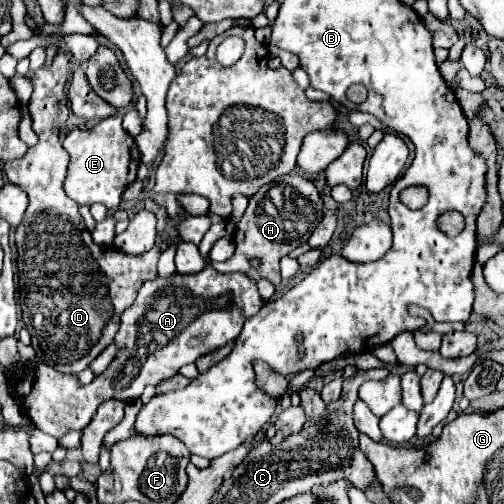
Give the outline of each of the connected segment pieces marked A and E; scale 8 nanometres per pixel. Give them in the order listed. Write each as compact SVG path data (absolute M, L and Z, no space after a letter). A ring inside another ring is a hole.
M206 266L200 274L186 274L186 276L176 274L172 278L156 278L152 282L144 282L144 286L140 288L136 296L134 306L124 310L122 314L122 324L114 338L118 346L118 356L104 374L94 378L90 384L84 385L80 384L80 380L74 378L72 374L62 374L56 368L38 360L34 366L24 366L22 370L20 380L32 381L32 388L24 398L19 399L24 400L26 414L38 430L60 439L70 430L82 430L84 426L88 426L88 422L96 414L96 408L104 400L110 400L110 398L116 398L122 402L136 400L140 398L144 386L148 384L156 386L158 382L178 374L182 366L192 364L200 356L236 340L236 336L242 330L244 318L250 318L252 314L256 314L256 310L260 310L262 304L264 300L260 298L258 288L252 280L244 278L244 274L220 274L212 266Z
M120 116L100 120L94 128L74 128L72 132L68 132L68 136L64 138L64 150L70 154L70 166L64 180L66 194L80 206L92 206L100 202L108 210L116 210L120 206L124 190L136 180L138 160L134 168L132 146L134 138L124 132Z

